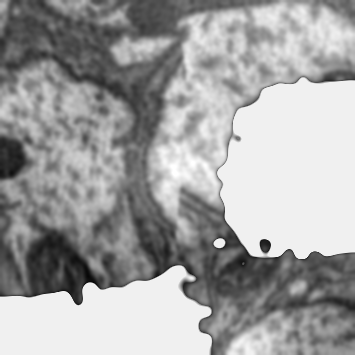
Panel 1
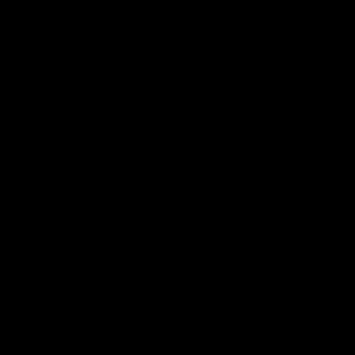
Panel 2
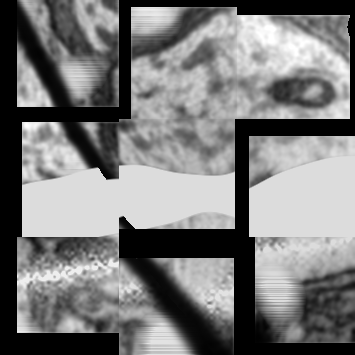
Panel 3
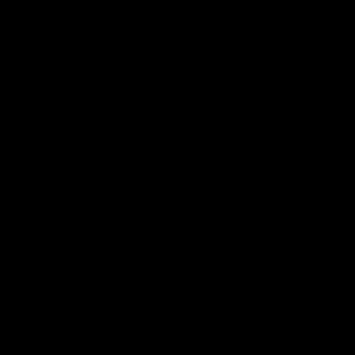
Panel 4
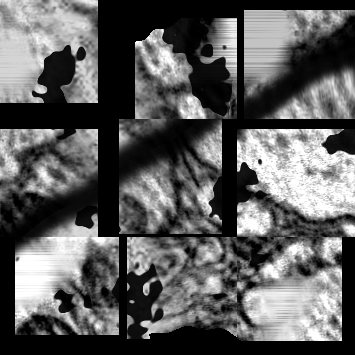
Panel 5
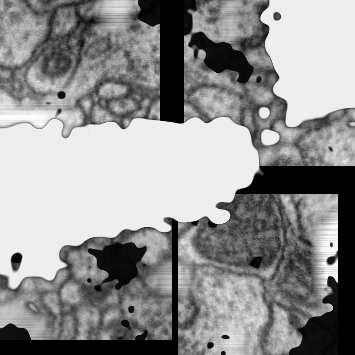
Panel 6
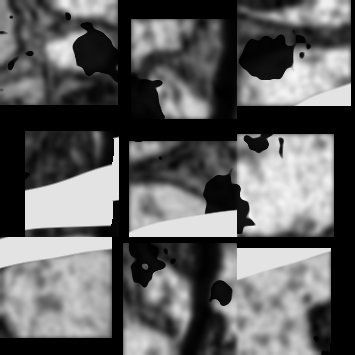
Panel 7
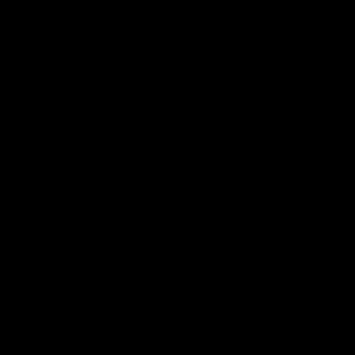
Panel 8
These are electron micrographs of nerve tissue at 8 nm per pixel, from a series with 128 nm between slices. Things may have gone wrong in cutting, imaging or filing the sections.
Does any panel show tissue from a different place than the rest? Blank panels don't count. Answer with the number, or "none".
6

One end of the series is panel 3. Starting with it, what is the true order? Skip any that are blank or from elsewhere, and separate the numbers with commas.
3, 1, 7, 5

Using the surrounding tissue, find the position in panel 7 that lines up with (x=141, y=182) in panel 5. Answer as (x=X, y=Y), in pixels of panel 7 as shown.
(x=236, y=302)

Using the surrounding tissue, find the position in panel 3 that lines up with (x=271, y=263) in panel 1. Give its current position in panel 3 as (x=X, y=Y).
(x=268, y=322)

